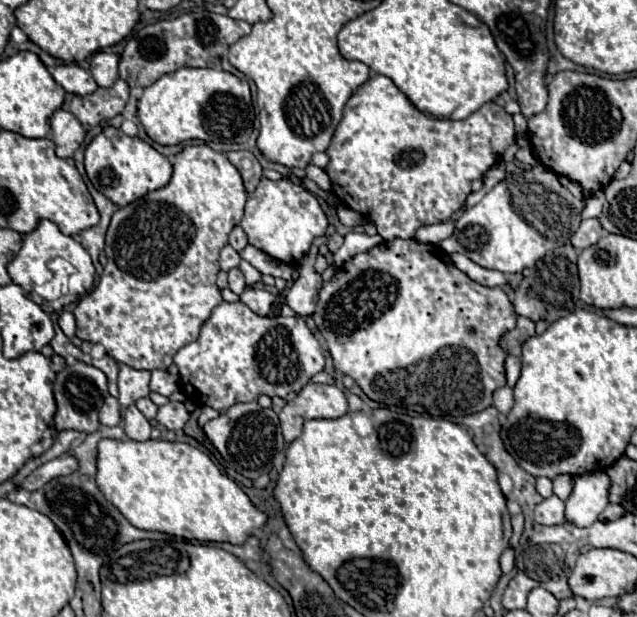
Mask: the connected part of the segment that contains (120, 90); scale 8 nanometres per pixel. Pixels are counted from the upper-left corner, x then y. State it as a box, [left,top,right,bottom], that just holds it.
[69,79,129,127]

